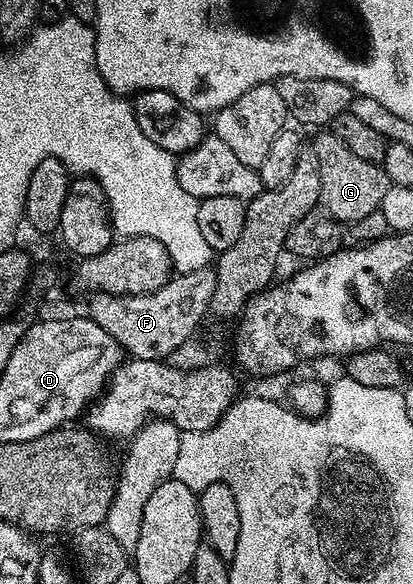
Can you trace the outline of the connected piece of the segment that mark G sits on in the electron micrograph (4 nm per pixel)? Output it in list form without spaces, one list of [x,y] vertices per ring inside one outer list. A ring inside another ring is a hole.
[[[321,132],[313,142],[311,153],[319,164],[319,188],[321,189],[320,205],[324,213],[336,218],[342,224],[361,222],[364,218],[376,215],[381,208],[383,196],[389,191],[389,181],[380,164],[371,160],[362,160],[355,156],[339,136],[331,132]]]

